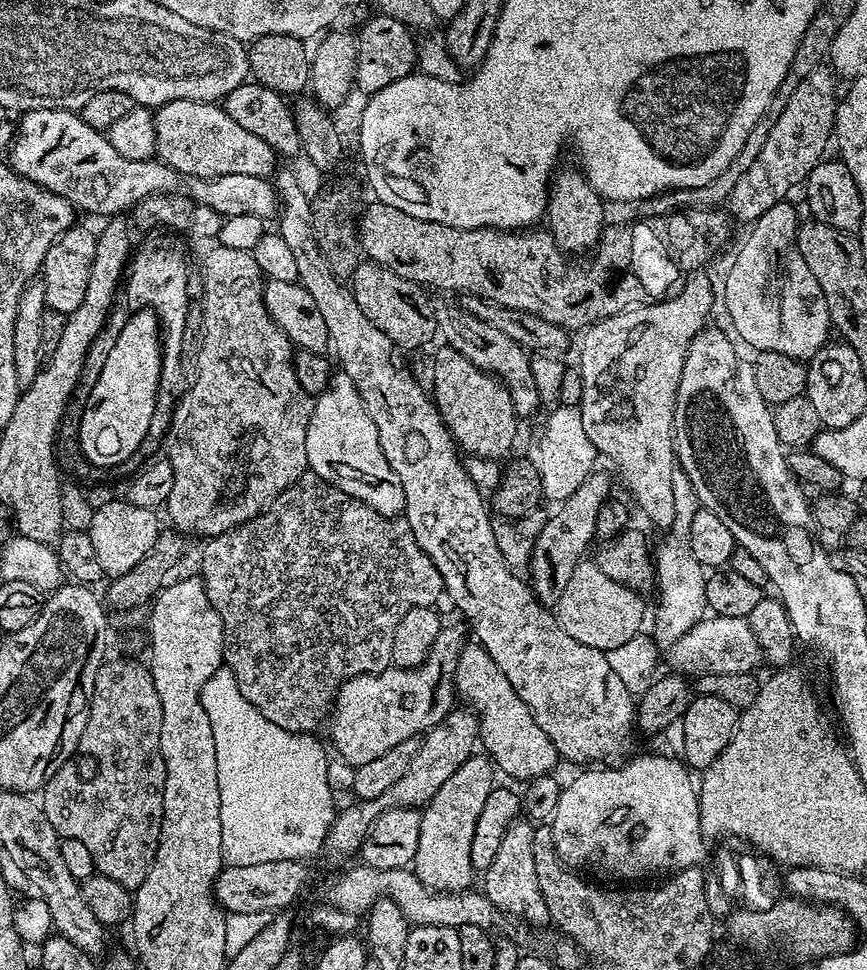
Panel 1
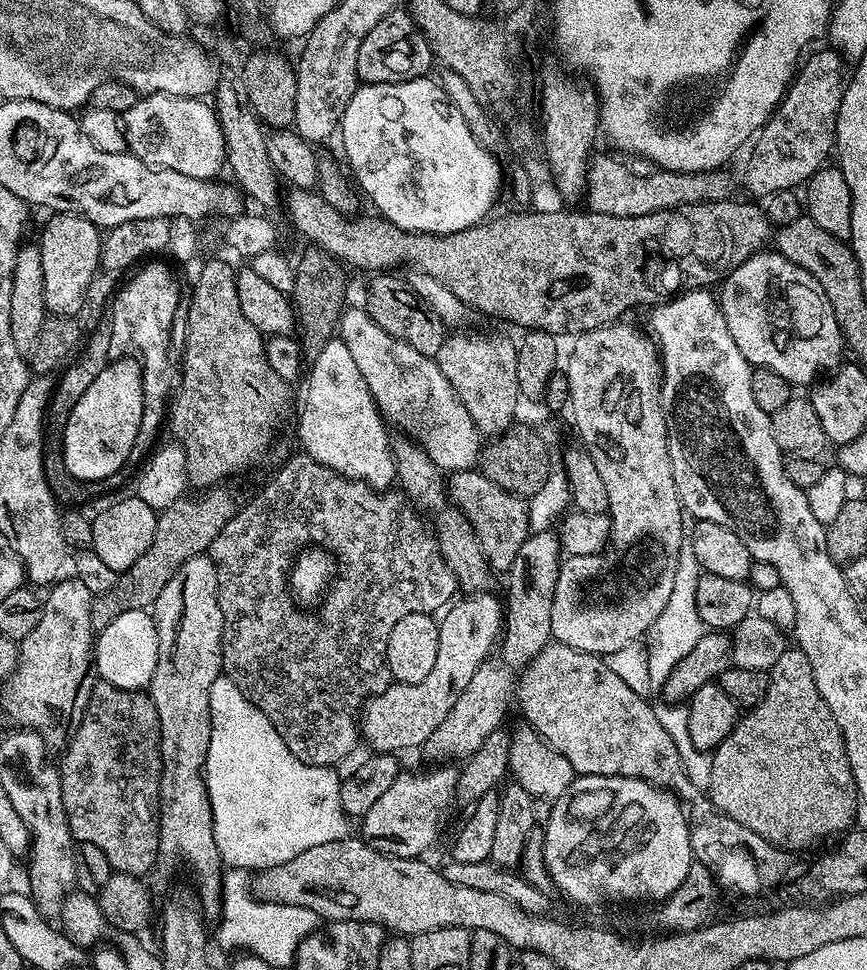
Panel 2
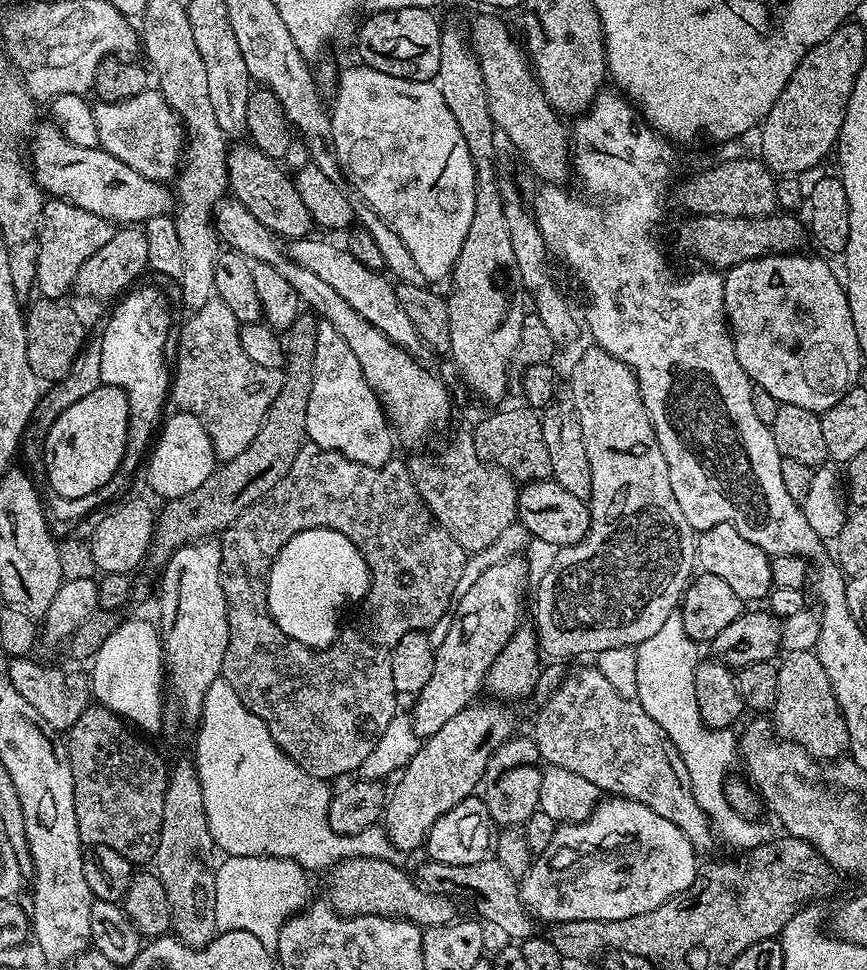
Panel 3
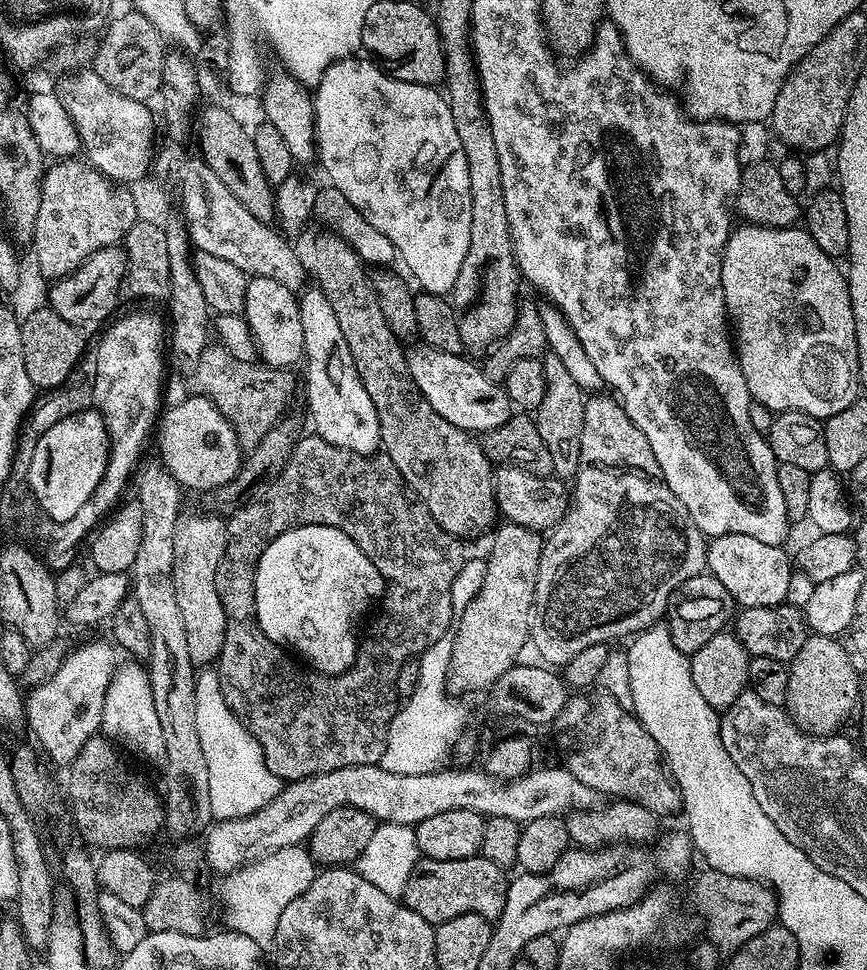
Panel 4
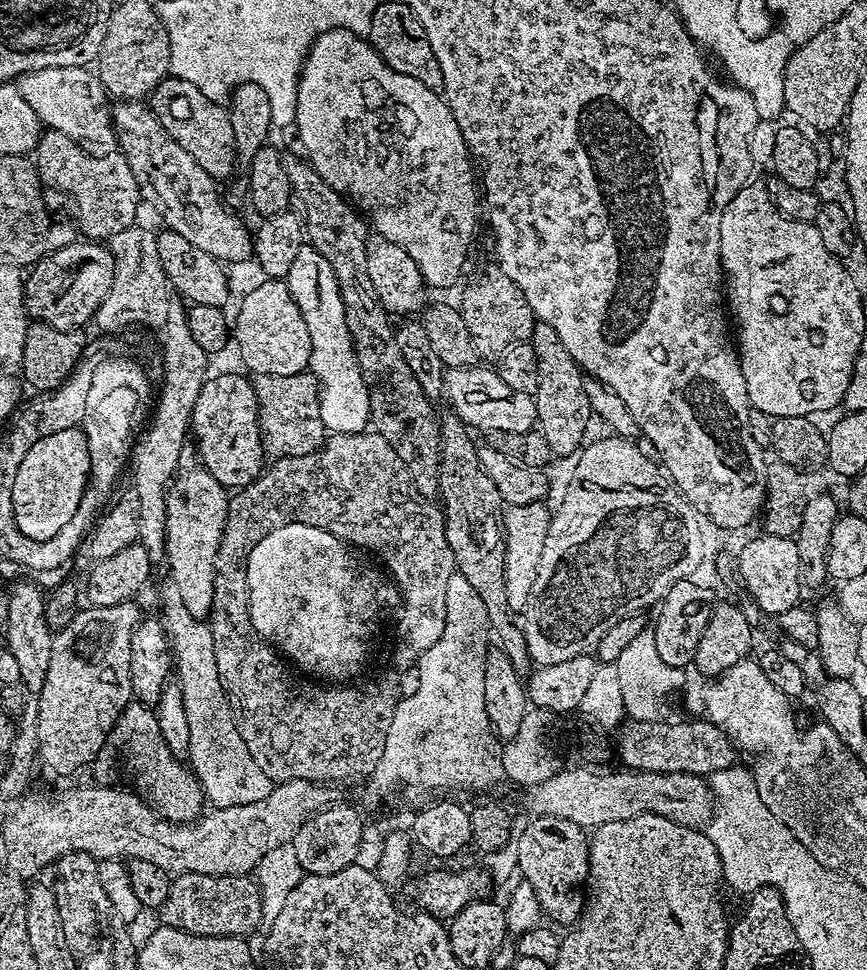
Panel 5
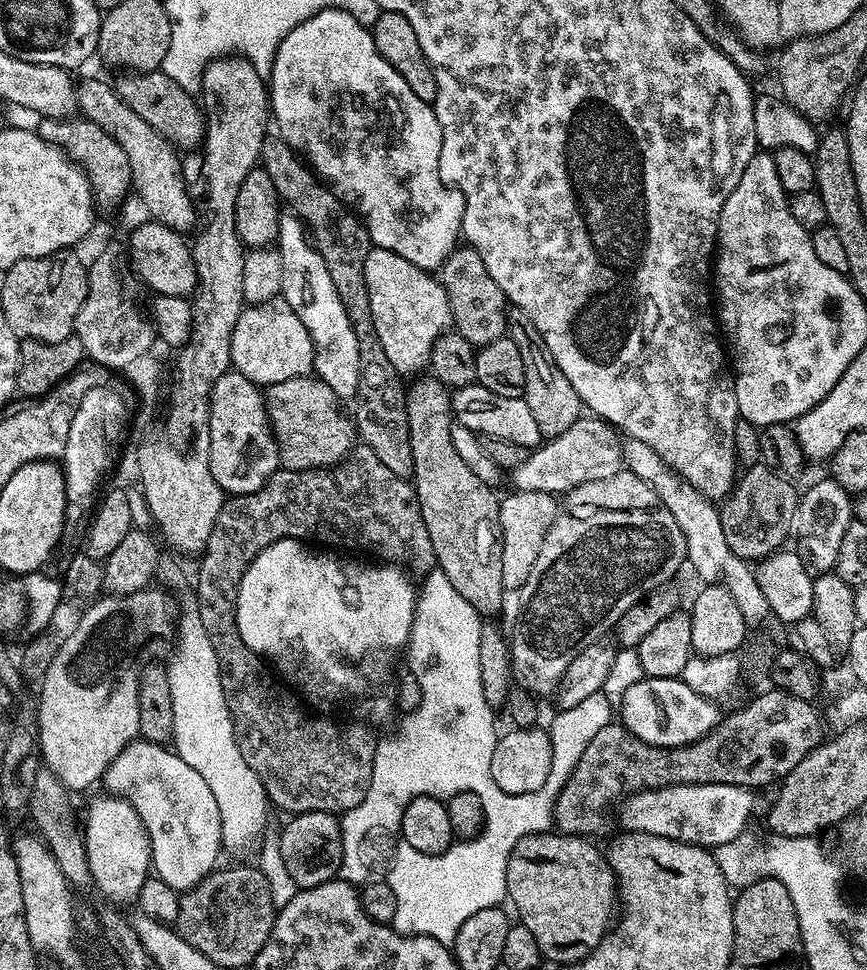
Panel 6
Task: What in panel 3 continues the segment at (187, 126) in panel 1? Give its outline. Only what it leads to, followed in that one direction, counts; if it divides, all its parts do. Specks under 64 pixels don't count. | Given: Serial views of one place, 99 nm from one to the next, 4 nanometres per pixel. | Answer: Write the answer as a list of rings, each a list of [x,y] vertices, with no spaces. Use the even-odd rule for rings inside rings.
[[[146,90],[129,100],[114,102],[113,104],[97,103],[93,107],[94,122],[100,139],[99,147],[110,153],[114,158],[126,162],[138,174],[142,174],[147,180],[168,182],[177,175],[182,164],[182,157],[186,147],[184,125],[176,111],[166,102],[166,98],[158,90]]]

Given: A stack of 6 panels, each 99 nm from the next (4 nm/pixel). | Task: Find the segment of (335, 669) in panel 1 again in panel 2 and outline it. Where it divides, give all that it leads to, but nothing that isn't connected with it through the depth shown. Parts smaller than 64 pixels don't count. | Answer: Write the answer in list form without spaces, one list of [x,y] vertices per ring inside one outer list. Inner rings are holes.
[[[297,454],[297,456],[290,457],[277,470],[276,477],[249,504],[247,501],[241,507],[240,513],[230,522],[226,522],[222,534],[218,534],[218,538],[214,538],[210,555],[218,574],[216,593],[224,619],[223,675],[229,676],[238,686],[238,690],[242,690],[245,698],[255,708],[262,710],[262,714],[266,714],[266,718],[270,718],[274,730],[278,730],[278,734],[284,739],[286,746],[294,754],[294,758],[298,758],[302,762],[331,768],[339,764],[346,754],[361,743],[362,733],[358,727],[358,721],[364,705],[372,697],[386,691],[389,684],[393,683],[387,664],[387,642],[390,641],[390,632],[394,630],[394,626],[406,614],[439,613],[457,595],[457,593],[455,594],[455,592],[458,592],[456,576],[452,573],[446,558],[440,552],[440,542],[430,531],[429,525],[428,528],[424,525],[423,518],[416,516],[416,512],[418,513],[417,505],[409,500],[403,491],[377,491],[369,484],[364,484],[360,480],[352,480],[349,476],[343,476],[334,470],[330,470],[330,466],[322,466],[322,462],[314,462],[314,458]],[[309,546],[319,546],[324,551],[331,552],[333,557],[338,558],[338,575],[333,579],[326,595],[323,597],[318,608],[320,613],[317,616],[303,616],[302,613],[295,612],[295,610],[300,610],[294,607],[289,592],[290,569],[294,563],[294,557]]]

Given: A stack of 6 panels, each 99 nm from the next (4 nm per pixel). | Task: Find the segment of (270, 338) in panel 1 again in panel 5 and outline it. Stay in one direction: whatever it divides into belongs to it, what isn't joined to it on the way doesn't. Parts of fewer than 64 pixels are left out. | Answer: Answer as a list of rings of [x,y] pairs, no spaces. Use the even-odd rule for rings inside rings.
[[[311,371],[297,376],[256,376],[251,383],[256,395],[260,444],[269,457],[310,454],[325,443],[324,425],[314,422],[318,416],[318,385]]]

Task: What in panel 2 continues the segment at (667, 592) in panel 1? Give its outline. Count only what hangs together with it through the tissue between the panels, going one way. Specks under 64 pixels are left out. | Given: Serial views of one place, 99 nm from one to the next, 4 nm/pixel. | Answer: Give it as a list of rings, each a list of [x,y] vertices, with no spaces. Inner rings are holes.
[[[685,546],[678,554],[678,570],[674,570],[674,586],[670,589],[670,598],[667,599],[666,606],[658,614],[658,618],[654,618],[652,629],[649,630],[646,637],[650,678],[653,682],[663,682],[670,674],[670,670],[674,670],[674,666],[678,662],[682,662],[682,658],[686,658],[686,654],[690,654],[690,650],[694,650],[698,638],[704,636],[706,629],[702,620],[698,618],[698,606],[694,602],[694,594],[696,593],[700,575],[702,575],[702,569],[698,558],[694,558],[694,550],[690,546]]]

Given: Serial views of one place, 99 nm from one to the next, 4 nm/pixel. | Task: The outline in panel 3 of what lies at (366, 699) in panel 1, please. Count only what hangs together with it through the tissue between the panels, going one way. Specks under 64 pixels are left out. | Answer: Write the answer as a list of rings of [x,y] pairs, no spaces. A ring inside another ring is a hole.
[[[523,555],[513,556],[500,565],[490,566],[479,575],[478,582],[455,601],[454,611],[445,627],[445,638],[435,647],[436,661],[430,682],[415,697],[416,705],[410,712],[411,724],[418,737],[427,738],[442,730],[454,714],[469,707],[479,697],[476,695],[485,687],[494,658],[502,654],[506,642],[510,642],[516,629],[521,627],[524,583],[528,580],[525,560]]]

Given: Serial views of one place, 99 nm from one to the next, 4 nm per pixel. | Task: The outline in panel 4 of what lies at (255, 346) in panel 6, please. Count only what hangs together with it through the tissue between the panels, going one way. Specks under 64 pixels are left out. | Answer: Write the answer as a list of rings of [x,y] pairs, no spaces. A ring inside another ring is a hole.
[[[251,277],[242,315],[256,343],[259,359],[267,367],[288,370],[293,367],[291,364],[301,363],[304,354],[304,331],[300,317],[300,301],[293,289],[287,288],[274,278]]]

